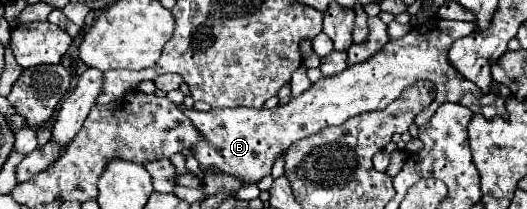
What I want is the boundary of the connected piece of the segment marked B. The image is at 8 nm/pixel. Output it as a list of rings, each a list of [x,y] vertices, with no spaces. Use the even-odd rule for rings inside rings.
[[[433,20],[425,22],[421,26],[415,26],[403,38],[389,40],[373,58],[365,60],[363,64],[353,64],[337,76],[329,76],[329,78],[323,76],[303,94],[271,110],[211,108],[209,112],[199,112],[195,108],[189,110],[185,104],[181,104],[179,108],[201,134],[201,142],[197,142],[197,146],[191,146],[193,156],[197,158],[199,168],[203,172],[229,174],[239,178],[243,184],[257,184],[261,178],[271,174],[271,166],[275,164],[275,158],[281,156],[293,142],[307,138],[327,126],[339,126],[351,116],[387,108],[409,84],[415,84],[417,80],[433,80],[437,90],[441,92],[441,102],[433,102],[431,106],[427,106],[423,112],[417,114],[415,118],[417,126],[423,126],[425,122],[429,122],[437,106],[445,102],[457,102],[475,114],[483,114],[485,118],[493,118],[495,114],[505,116],[507,88],[503,96],[481,94],[481,90],[473,82],[459,76],[447,60],[447,50],[451,48],[451,44],[457,38],[469,36],[473,30],[475,30],[473,22],[441,20],[441,28]]]

